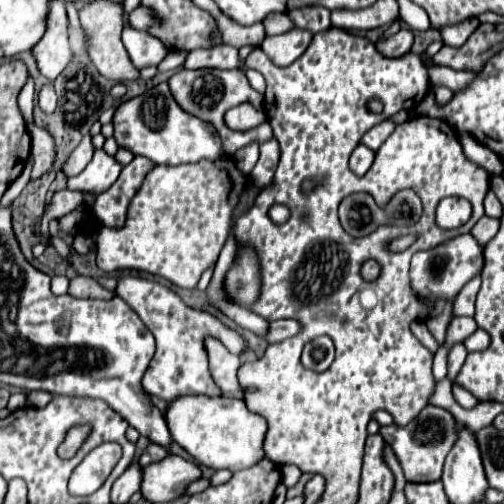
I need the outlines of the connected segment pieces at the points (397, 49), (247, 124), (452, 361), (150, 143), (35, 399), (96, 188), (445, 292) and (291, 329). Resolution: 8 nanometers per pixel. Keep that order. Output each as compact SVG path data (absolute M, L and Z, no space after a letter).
M400 30L388 38L380 38L376 42L376 48L382 56L388 56L388 58L398 58L402 54L406 54L410 48L412 48L412 32L410 30Z
M240 104L226 112L224 122L230 130L244 132L244 130L252 130L252 128L260 126L262 122L266 122L266 114L258 112L252 104Z
M458 342L458 344L454 344L450 348L450 352L448 352L448 378L452 382L454 382L456 374L458 374L458 370L462 368L462 362L466 360L466 354L468 354L468 350L464 348L462 342Z
M162 82L148 92L130 98L116 106L114 118L114 140L120 148L130 150L134 156L146 156L154 164L186 164L198 162L200 158L218 158L222 156L222 142L210 124L186 114L172 98L168 84Z
M26 390L26 404L34 406L34 408L44 408L54 396L46 390Z
M96 150L92 162L78 176L68 178L68 188L98 196L116 182L120 170L122 166L112 156L108 156L104 150Z
M470 234L454 236L452 240L446 240L430 250L416 252L412 256L410 288L416 296L422 296L424 300L432 302L430 314L424 320L424 324L430 330L430 334L436 338L438 346L442 346L446 342L446 330L454 318L454 312L452 312L454 298L462 290L462 286L468 280L472 280L474 274L478 274L480 270L482 270L482 246L478 246L478 242L474 242L474 238L470 238Z
M274 320L274 322L270 322L270 328L268 328L264 340L268 344L282 342L282 340L286 340L290 336L296 336L298 330L300 330L300 324L296 320Z

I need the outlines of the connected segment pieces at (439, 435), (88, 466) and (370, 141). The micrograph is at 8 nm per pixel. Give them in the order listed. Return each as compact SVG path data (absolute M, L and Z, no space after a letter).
M426 406L406 426L392 424L392 426L380 428L380 436L386 440L386 444L396 454L396 458L404 470L406 482L418 482L418 484L420 482L434 482L434 480L440 480L444 460L458 440L458 422L448 410L436 408L436 406Z
M106 442L98 448L94 448L72 472L68 490L74 496L88 496L94 494L102 482L108 478L110 470L116 466L118 458L122 456L122 450L114 442Z
M386 120L386 122L382 122L382 124L378 124L378 126L374 126L372 130L368 130L366 134L364 134L364 138L362 138L362 144L366 144L368 148L372 148L372 150L378 150L382 144L384 144L384 140L394 132L394 128L396 128L398 124L396 122L392 122L392 120Z

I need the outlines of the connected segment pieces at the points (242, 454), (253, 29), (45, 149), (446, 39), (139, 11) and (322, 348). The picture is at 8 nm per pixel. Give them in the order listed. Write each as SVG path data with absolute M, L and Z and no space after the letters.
M204 394L178 396L178 398L174 398L174 402L168 402L164 418L170 428L172 440L178 442L202 466L208 466L214 470L226 468L230 472L238 472L238 470L250 468L254 462L258 462L258 458L264 458L262 442L264 442L264 434L266 434L266 420L258 418L256 414L250 414L250 410L246 410L246 404L242 398L204 396Z
M228 16L214 18L218 22L218 28L222 30L222 38L226 44L232 44L234 48L242 48L246 45L259 45L265 38L265 30L262 22L251 26L240 26L238 22L230 20Z
M32 124L32 128L28 126L28 134L32 138L32 156L34 156L32 178L38 178L46 174L46 170L50 170L54 162L54 140L50 138L50 134L46 134L46 130L38 128L36 124Z
M444 26L440 28L442 42L446 46L462 46L478 26Z
M138 6L132 14L130 14L130 24L138 30L148 30L148 26L152 24L152 14L146 12L142 6Z
M318 336L302 352L302 364L308 370L324 372L334 362L334 342L328 336Z

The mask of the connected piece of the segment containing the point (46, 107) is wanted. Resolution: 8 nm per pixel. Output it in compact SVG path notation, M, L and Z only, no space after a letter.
M46 84L42 86L40 94L38 94L38 104L44 112L52 112L56 108L56 92L54 92L54 86L52 84Z

